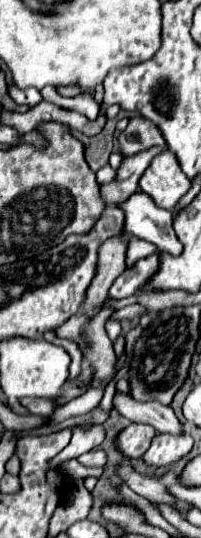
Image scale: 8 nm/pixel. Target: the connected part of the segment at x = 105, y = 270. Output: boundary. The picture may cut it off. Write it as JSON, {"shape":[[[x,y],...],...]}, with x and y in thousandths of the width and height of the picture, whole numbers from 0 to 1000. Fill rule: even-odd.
{"shape":[[[582,435],[572,442],[512,450],[493,457],[493,491],[483,491],[483,509],[433,539],[423,561],[403,569],[403,580],[423,587],[473,587],[483,572],[512,565],[532,554],[532,539],[572,524],[572,517],[622,502],[622,468],[642,454],[642,435]]]}

